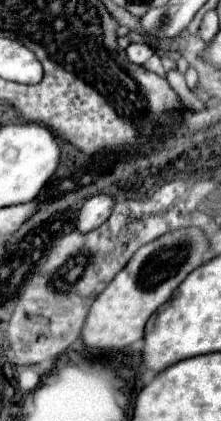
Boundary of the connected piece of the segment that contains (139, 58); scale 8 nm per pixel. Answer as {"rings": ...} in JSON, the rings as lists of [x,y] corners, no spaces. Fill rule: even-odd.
{"rings":[[[132,43],[132,45],[128,45],[128,49],[126,49],[126,55],[128,55],[128,59],[132,61],[132,63],[136,63],[136,65],[142,65],[146,59],[150,59],[152,55],[154,55],[154,49],[150,47],[150,45],[140,45],[140,43]]]}

